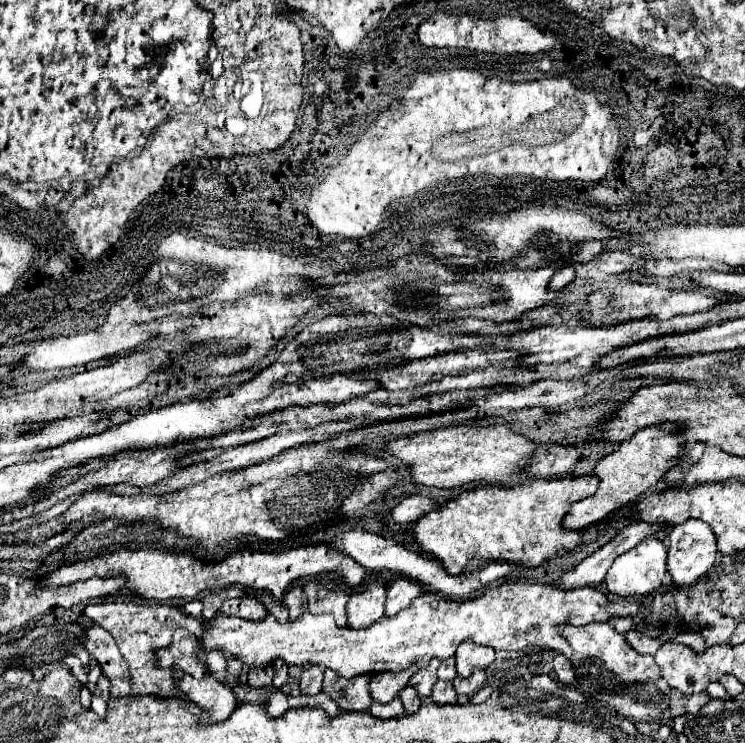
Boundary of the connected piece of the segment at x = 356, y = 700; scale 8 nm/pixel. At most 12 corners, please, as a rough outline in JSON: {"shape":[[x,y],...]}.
{"shape":[[326,670],[322,690],[346,712],[372,706],[372,676]]}

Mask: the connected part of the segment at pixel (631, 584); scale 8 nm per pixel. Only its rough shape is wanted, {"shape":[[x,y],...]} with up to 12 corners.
{"shape":[[644,538],[620,554],[606,588],[644,596],[662,586],[666,548]]}

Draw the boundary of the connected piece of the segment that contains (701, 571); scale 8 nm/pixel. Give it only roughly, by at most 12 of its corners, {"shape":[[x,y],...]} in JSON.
{"shape":[[702,520],[668,536],[668,572],[692,586],[716,564],[716,536]]}

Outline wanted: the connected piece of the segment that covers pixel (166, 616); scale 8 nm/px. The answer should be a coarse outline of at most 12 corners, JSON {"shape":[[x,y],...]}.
{"shape":[[94,604],[114,636],[132,694],[182,696],[184,672],[158,666],[176,628],[202,636],[202,618],[172,604]]}

